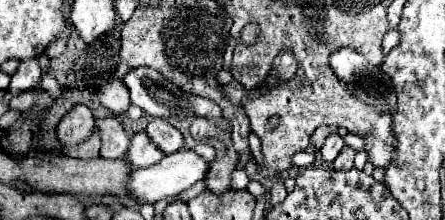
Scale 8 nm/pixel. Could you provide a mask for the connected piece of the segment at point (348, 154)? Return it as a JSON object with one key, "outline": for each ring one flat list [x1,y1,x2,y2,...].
{"outline":[[344,146,342,152,334,160,334,168,336,170,350,170,352,162,354,162,354,156,356,156,356,150,350,148,350,146]]}

